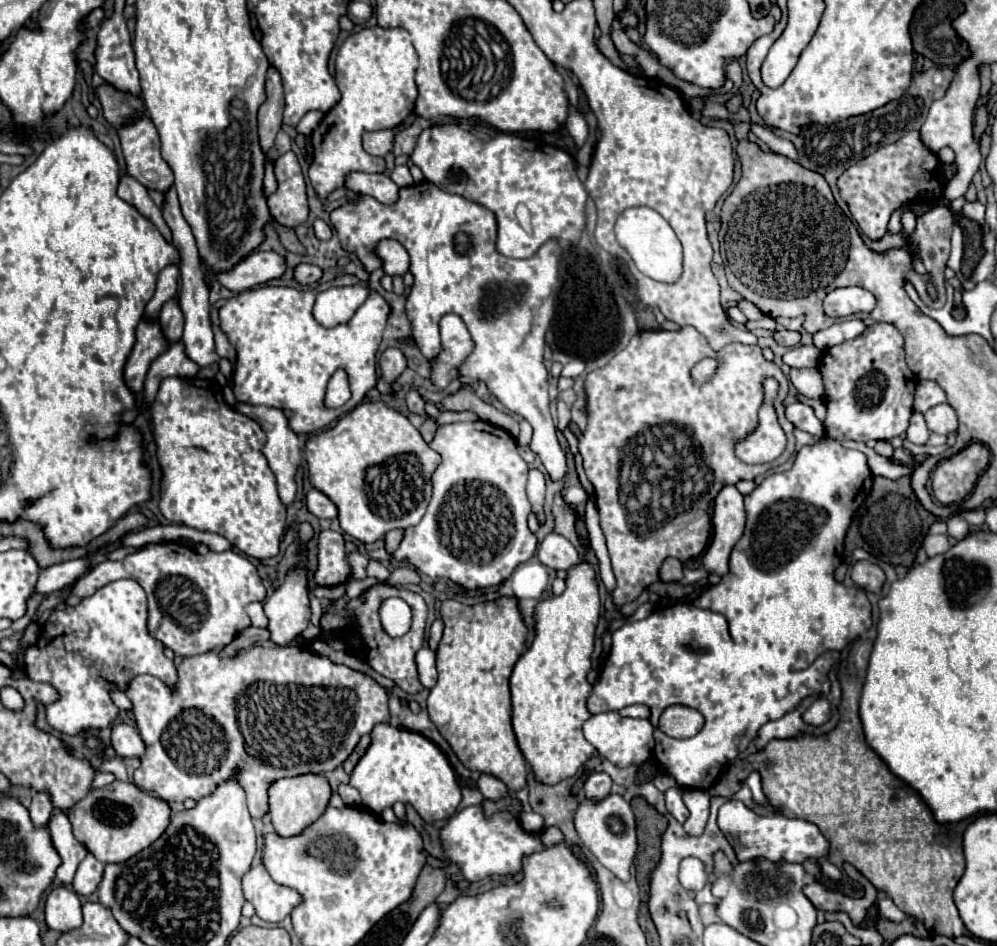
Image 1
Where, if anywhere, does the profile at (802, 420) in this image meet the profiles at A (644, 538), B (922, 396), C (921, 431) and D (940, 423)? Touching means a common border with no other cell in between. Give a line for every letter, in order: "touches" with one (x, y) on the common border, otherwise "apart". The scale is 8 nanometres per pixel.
A: touches (788, 418)
B: apart
C: apart
D: apart

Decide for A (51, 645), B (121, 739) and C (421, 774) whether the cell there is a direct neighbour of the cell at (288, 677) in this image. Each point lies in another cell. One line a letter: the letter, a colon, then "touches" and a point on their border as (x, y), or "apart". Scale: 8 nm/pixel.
A: touches (155, 676)
B: touches (141, 738)
C: touches (376, 724)

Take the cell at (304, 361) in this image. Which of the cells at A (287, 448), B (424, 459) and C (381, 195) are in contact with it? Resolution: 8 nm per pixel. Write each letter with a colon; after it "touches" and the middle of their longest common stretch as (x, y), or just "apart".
A: touches (260, 405)
B: touches (352, 408)
C: apart

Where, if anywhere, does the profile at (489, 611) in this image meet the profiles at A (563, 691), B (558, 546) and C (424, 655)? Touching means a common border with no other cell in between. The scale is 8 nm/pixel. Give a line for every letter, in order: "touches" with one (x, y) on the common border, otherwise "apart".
A: touches (511, 711)
B: apart
C: touches (435, 664)

